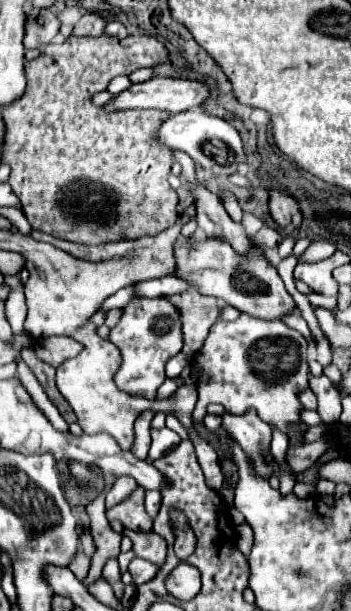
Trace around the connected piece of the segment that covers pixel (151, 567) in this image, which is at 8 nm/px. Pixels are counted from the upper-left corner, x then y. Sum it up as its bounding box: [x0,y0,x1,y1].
[128,558,158,584]

